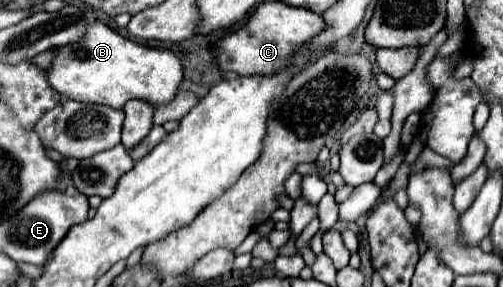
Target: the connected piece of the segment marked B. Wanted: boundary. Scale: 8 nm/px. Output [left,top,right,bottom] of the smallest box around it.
[48,21,182,109]

